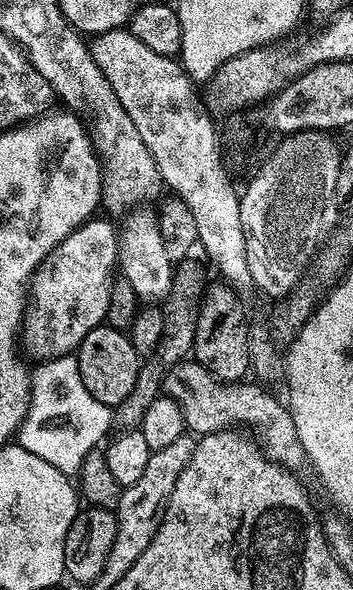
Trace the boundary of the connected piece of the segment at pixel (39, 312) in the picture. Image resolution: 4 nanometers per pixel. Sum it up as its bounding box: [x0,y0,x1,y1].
[30,219,118,357]

